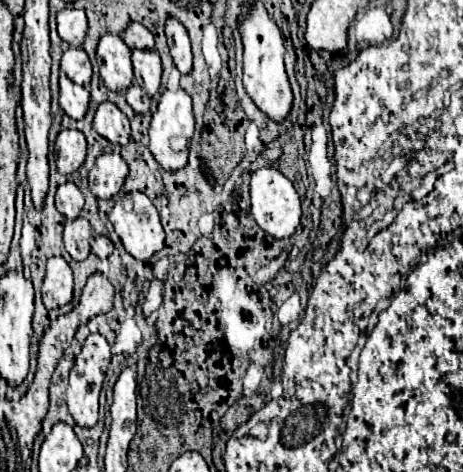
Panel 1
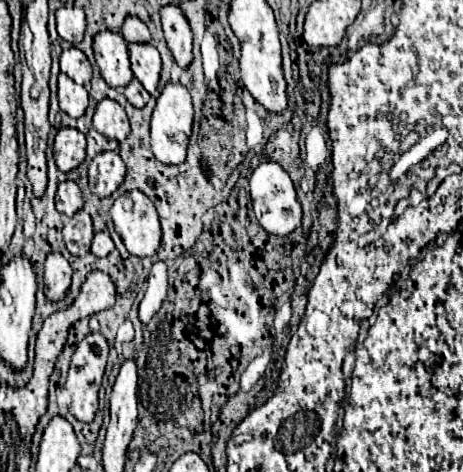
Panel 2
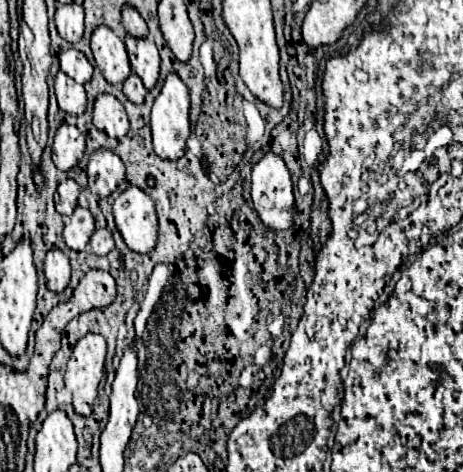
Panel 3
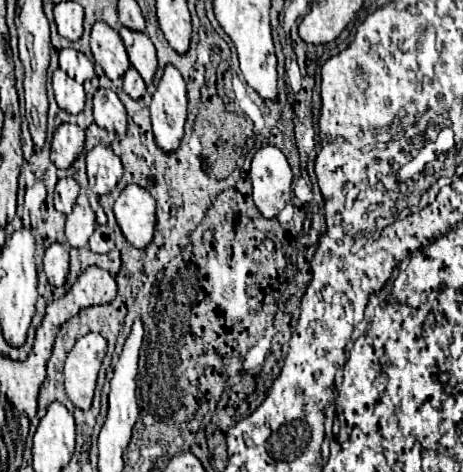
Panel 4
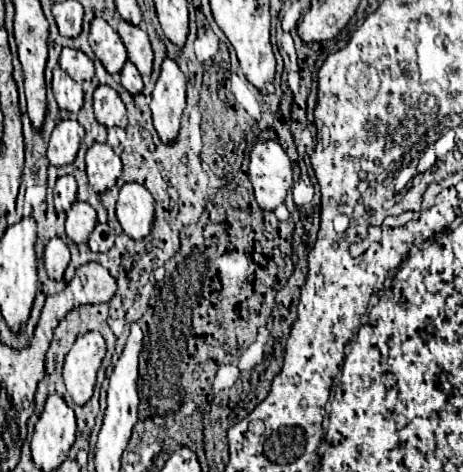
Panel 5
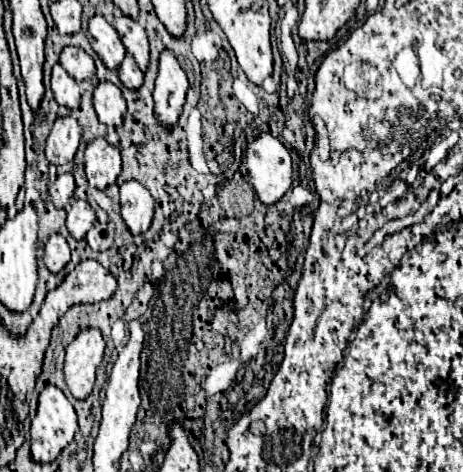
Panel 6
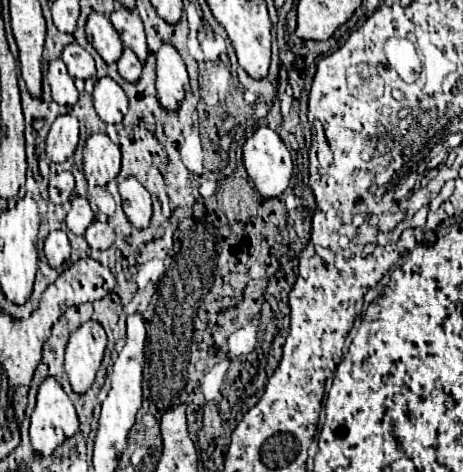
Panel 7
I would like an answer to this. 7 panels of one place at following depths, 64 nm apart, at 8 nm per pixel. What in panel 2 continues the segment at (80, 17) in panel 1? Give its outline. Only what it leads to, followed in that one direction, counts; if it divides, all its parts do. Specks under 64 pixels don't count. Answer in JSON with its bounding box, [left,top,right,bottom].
[56,4,86,44]

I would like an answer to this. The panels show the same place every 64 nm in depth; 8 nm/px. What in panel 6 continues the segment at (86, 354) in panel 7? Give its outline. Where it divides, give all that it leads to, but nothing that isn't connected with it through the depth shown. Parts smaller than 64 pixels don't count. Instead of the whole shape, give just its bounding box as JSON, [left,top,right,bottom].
[64,328,106,400]

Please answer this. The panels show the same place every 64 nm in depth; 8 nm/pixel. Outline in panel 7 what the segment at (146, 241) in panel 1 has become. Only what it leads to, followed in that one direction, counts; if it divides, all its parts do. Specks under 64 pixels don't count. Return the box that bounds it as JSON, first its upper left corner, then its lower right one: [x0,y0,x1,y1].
[120,178,152,230]

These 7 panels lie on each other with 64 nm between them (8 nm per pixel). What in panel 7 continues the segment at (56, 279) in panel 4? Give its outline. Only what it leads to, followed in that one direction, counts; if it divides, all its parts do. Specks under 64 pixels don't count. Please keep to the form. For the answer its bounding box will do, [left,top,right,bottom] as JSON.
[44,230,70,268]

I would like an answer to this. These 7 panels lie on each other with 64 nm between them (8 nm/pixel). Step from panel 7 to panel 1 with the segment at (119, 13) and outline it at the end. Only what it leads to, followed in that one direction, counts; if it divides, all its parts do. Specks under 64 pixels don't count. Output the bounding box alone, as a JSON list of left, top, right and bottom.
[132,50,162,98]

